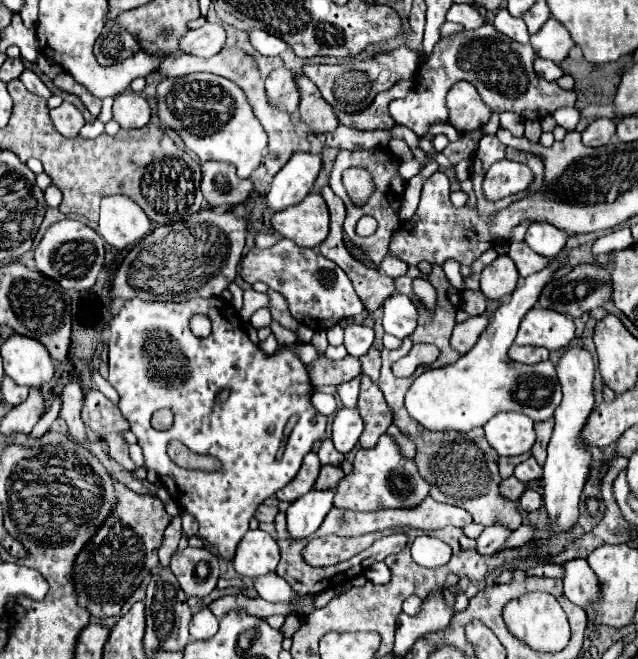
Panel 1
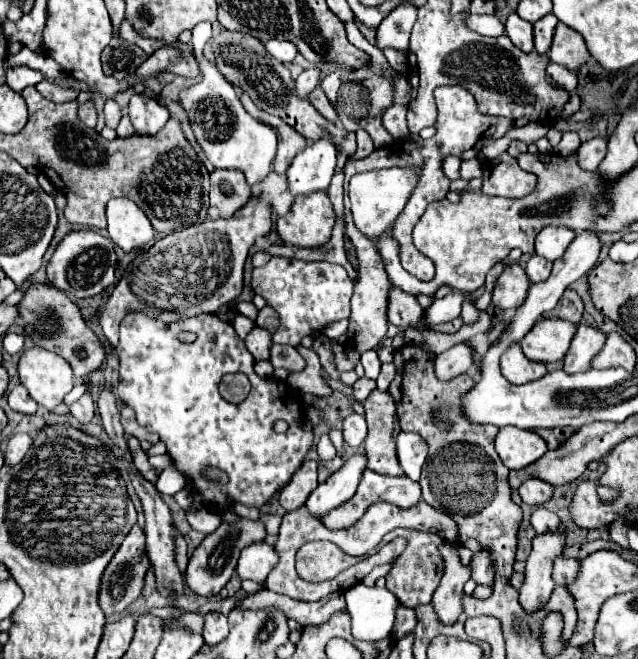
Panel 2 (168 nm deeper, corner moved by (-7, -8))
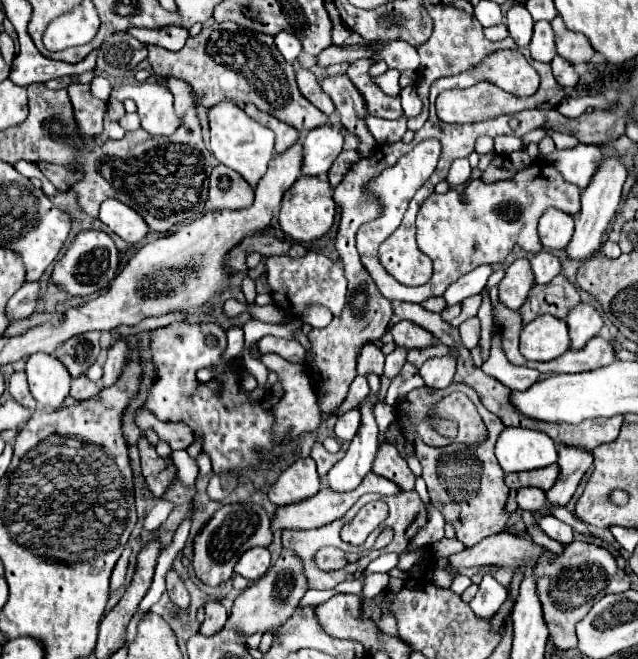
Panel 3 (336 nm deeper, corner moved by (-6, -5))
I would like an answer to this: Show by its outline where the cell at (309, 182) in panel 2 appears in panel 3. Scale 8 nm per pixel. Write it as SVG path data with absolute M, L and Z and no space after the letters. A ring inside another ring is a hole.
M330 122L322 124L308 134L304 134L304 164L302 164L302 174L304 176L316 176L316 178L326 178L332 162L336 156L342 152L344 144L344 128L342 124Z

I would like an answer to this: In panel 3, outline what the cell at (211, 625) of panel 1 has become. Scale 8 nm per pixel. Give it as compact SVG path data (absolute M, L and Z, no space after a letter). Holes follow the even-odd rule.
M206 602L204 608L206 608L206 620L200 626L200 632L204 636L212 636L212 634L216 634L224 628L228 614L226 614L226 608L220 602Z

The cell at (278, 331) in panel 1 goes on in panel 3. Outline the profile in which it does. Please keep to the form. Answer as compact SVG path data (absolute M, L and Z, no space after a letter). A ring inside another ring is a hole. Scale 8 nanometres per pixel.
M356 376L354 382L350 384L350 392L348 392L348 398L346 398L346 408L342 408L342 412L358 408L360 402L368 396L368 392L370 392L370 388L368 388L366 376Z

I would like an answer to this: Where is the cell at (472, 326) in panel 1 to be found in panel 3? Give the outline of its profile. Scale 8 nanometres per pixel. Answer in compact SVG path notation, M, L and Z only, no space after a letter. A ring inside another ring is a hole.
M450 356L430 358L420 366L420 376L424 378L424 384L430 388L450 386L454 372L456 372L456 360Z

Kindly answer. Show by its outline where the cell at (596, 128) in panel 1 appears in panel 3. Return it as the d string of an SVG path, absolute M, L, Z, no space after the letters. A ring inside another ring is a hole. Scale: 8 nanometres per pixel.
M576 144L568 150L554 150L542 160L554 166L566 182L576 184L580 190L584 190L590 184L594 172L598 170L598 164L602 162L602 152L598 146Z

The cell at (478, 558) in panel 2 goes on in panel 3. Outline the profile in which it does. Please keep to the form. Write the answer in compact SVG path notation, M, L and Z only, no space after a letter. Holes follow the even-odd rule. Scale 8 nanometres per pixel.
M486 574L484 580L480 582L478 594L470 602L470 608L474 614L478 614L478 618L488 620L498 612L504 600L506 600L506 588L500 582L496 582L490 574Z

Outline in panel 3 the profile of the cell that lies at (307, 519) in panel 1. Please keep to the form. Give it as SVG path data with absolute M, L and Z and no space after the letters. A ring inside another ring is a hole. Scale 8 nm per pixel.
M368 374L368 384L372 398L364 400L360 406L360 428L352 438L346 456L324 478L324 484L336 492L358 488L362 478L372 470L372 462L378 452L378 424L374 420L374 406L378 402L380 378L376 374Z

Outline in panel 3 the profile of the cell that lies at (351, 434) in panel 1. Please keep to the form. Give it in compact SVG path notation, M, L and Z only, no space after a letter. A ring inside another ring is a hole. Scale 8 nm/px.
M358 408L344 412L342 416L338 416L336 426L334 426L336 438L340 438L340 440L352 440L354 434L356 434L356 430L358 430L358 424L360 424L360 410Z

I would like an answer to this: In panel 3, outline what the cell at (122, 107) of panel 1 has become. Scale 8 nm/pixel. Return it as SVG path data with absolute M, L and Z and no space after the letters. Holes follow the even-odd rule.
M122 84L112 90L112 98L120 102L132 98L138 106L138 116L142 120L142 128L152 136L170 136L180 128L180 116L174 112L174 96L162 84Z

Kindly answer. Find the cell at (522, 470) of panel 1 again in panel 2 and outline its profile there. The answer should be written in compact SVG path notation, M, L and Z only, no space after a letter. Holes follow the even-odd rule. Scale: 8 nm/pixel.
M527 479L519 487L519 495L527 505L543 505L553 497L553 487L549 483L543 483L541 479Z

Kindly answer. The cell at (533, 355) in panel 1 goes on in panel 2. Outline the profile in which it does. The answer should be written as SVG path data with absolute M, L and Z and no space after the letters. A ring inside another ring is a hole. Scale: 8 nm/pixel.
M515 343L501 357L501 373L505 375L507 381L511 381L515 385L523 385L523 383L543 377L547 373L547 367L545 367L545 363L527 359L523 355L521 347Z

